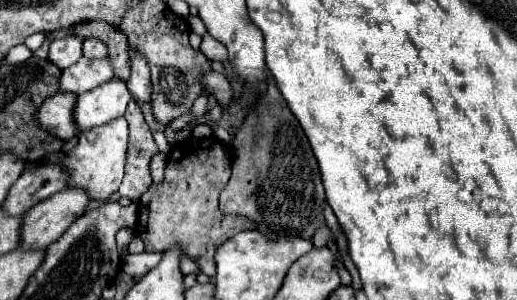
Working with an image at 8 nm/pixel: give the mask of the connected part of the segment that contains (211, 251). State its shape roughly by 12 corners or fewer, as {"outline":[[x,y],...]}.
{"outline":[[184,139],[138,203],[146,251],[182,245],[214,279],[216,249],[256,223],[222,215],[232,147]]}

